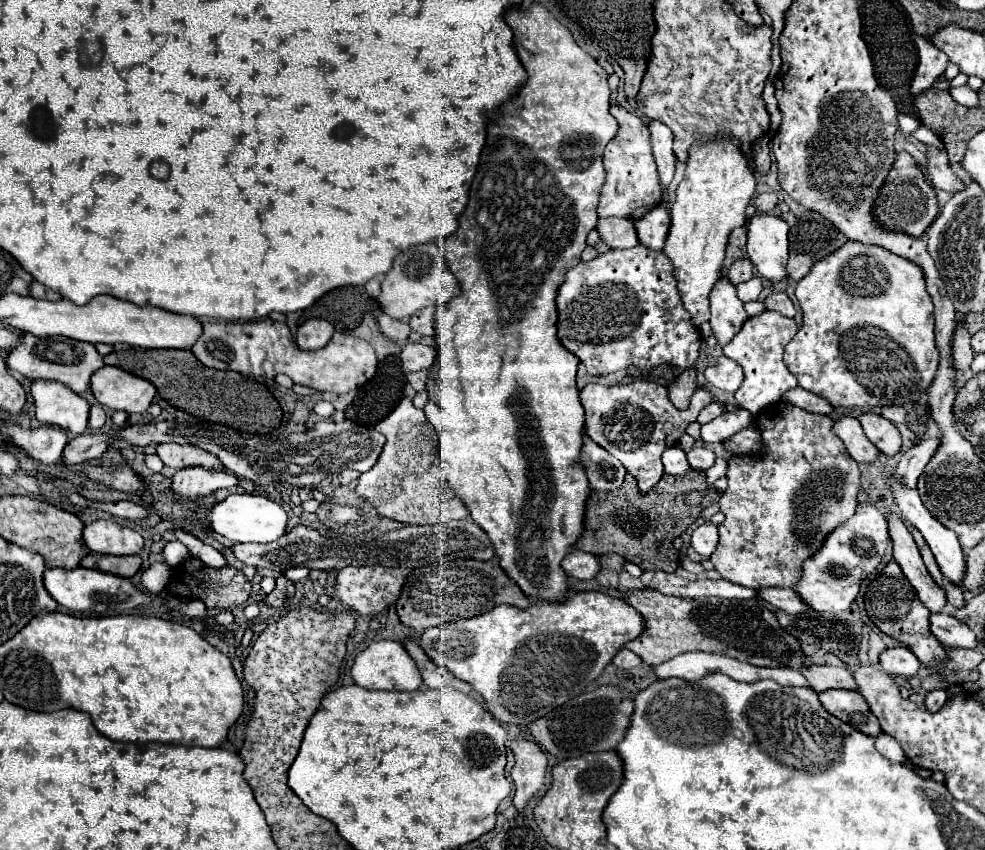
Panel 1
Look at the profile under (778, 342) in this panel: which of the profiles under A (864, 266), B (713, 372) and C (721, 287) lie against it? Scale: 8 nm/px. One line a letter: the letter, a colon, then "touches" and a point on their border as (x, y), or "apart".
A: touches (784, 362)
B: touches (740, 369)
C: touches (738, 332)

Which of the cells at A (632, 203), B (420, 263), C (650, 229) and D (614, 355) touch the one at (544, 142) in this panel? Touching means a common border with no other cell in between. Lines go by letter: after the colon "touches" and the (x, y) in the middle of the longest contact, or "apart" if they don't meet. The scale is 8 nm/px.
A: touches (602, 157)
B: touches (452, 273)
C: apart
D: touches (557, 315)

